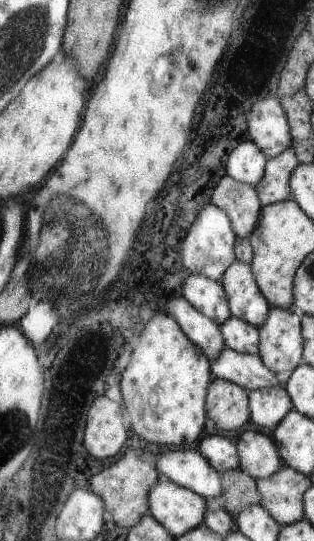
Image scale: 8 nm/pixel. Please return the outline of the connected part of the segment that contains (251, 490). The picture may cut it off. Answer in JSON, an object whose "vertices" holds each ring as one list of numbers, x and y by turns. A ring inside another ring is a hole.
{"vertices":[[240,467,220,473,224,508,235,516,244,508,259,505,261,493,257,490,257,481]]}

